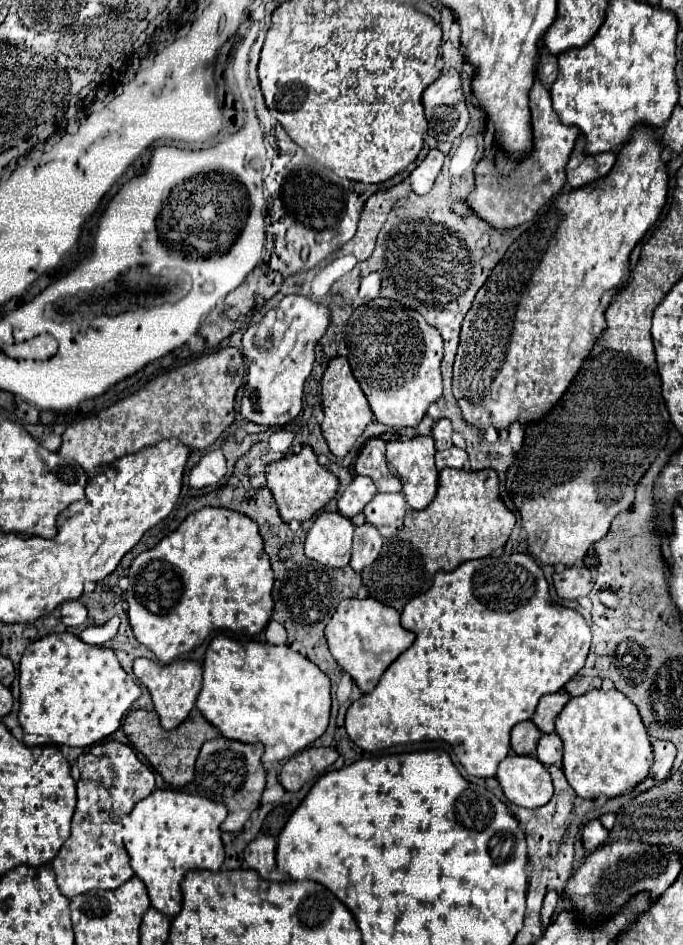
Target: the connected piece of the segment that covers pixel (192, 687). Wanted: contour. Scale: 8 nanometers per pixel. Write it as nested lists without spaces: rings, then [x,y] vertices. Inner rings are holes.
[[[137,658],[133,664],[133,672],[149,688],[155,712],[161,718],[161,726],[165,730],[177,728],[195,706],[197,694],[201,690],[201,666],[191,660],[175,660],[171,664],[159,664],[149,658]]]

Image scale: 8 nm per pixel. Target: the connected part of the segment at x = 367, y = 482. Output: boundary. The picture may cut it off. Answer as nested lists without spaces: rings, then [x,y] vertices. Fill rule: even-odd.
[[[355,476],[353,482],[343,492],[343,496],[339,498],[339,512],[347,518],[353,518],[359,512],[363,512],[363,508],[371,502],[375,494],[377,494],[377,488],[375,488],[375,482],[371,482],[371,478]]]

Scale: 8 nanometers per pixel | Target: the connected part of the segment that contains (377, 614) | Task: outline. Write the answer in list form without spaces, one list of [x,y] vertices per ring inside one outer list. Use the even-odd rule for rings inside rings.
[[[345,598],[343,602],[339,602],[337,612],[325,628],[325,634],[335,662],[355,680],[363,694],[371,692],[377,686],[387,666],[415,640],[415,634],[401,626],[399,612],[377,602],[375,598]]]

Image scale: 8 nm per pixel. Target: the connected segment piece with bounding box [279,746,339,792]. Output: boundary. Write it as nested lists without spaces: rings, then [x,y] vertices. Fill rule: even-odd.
[[[317,746],[305,748],[303,752],[295,754],[283,764],[279,780],[285,790],[297,792],[303,788],[303,784],[323,774],[337,758],[339,754],[335,748],[317,748]]]

